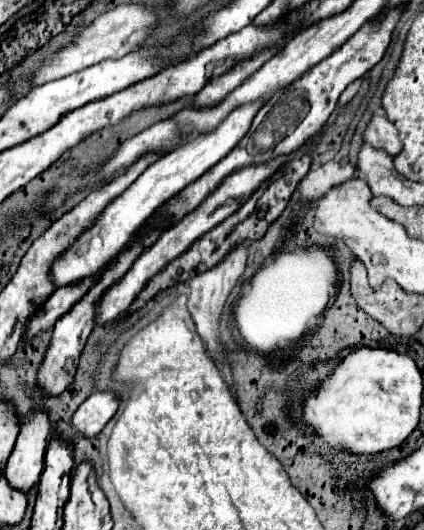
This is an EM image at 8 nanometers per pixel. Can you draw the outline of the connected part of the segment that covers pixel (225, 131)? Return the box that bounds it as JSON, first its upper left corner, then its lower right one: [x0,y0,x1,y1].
[51,101,261,287]

